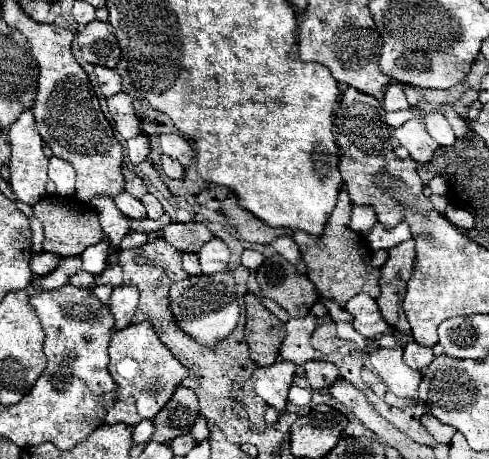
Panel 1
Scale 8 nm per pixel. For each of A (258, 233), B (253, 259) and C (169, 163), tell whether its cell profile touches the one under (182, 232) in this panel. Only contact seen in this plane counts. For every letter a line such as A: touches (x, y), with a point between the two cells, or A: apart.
A: apart
B: apart
C: apart

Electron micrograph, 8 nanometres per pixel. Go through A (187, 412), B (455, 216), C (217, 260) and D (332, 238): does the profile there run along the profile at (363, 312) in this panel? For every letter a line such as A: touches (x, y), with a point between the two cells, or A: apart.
A: apart
B: apart
C: apart
D: touches (360, 293)

